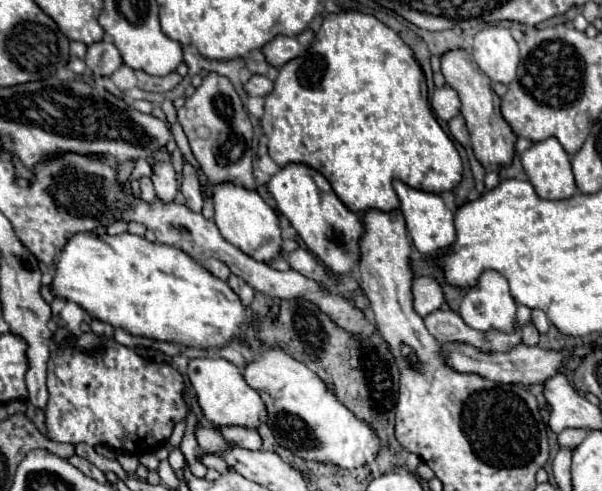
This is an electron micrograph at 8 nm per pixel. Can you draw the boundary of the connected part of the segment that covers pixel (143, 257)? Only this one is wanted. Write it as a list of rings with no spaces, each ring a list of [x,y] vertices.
[[[95,231],[75,233],[59,253],[59,259],[55,263],[55,275],[53,275],[53,281],[51,281],[51,291],[53,291],[55,297],[61,297],[61,299],[67,299],[71,303],[81,305],[91,317],[101,319],[103,323],[111,323],[115,329],[121,327],[123,331],[127,331],[135,337],[147,337],[147,339],[155,339],[155,341],[169,341],[169,343],[177,343],[177,345],[185,345],[185,347],[199,347],[199,349],[201,347],[203,349],[217,349],[217,347],[227,345],[231,341],[231,337],[243,337],[241,321],[245,317],[245,307],[241,305],[239,297],[231,291],[231,287],[225,281],[213,277],[207,269],[203,269],[195,259],[191,259],[181,249],[175,249],[175,247],[169,247],[169,245],[157,245],[157,243],[147,241],[145,237],[131,235],[131,233],[121,233],[121,235],[97,235]]]

